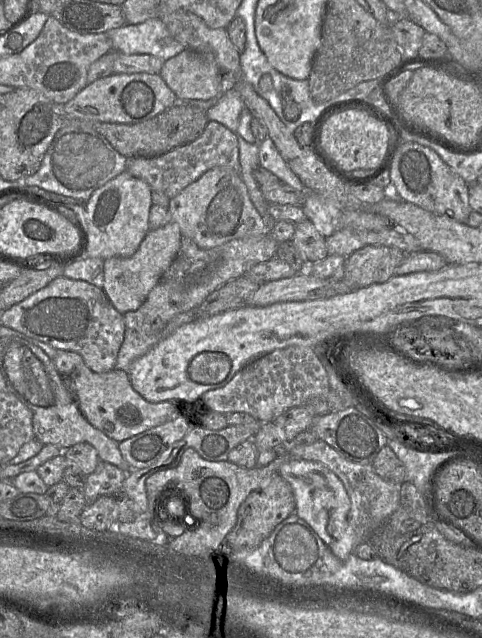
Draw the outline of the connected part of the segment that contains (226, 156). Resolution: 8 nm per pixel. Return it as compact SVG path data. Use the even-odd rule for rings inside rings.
M209 120L202 134L194 141L179 146L157 157L128 158L126 171L145 181L152 190L164 193L170 199L188 185L215 167L227 167L241 173L237 135L223 124Z

